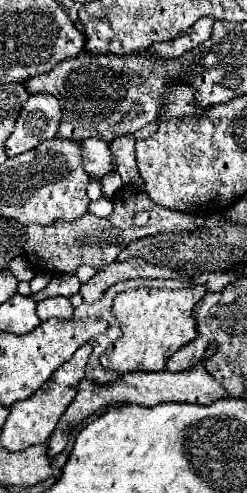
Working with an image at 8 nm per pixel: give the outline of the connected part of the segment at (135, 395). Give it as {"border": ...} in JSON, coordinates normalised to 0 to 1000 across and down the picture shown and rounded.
{"border":[[[814,730],[814,738],[789,738],[781,746],[749,751],[749,755],[717,755],[692,759],[676,751],[660,755],[530,755],[506,759],[490,767],[474,767],[466,775],[449,775],[441,783],[393,783],[385,775],[336,767],[320,775],[320,791],[312,803],[296,807],[296,815],[279,819],[279,828],[263,832],[263,840],[239,848],[239,860],[223,868],[223,876],[198,884],[190,905],[198,905],[198,929],[231,925],[271,897],[255,897],[255,880],[271,880],[304,860],[328,860],[352,844],[385,840],[409,828],[433,824],[490,824],[490,819],[555,819],[555,824],[636,824],[652,815],[789,815],[789,819],[862,819],[870,811],[895,807],[927,807],[919,791],[879,779],[879,771],[862,771],[862,763],[846,763],[846,755],[830,751],[830,738]]]}

